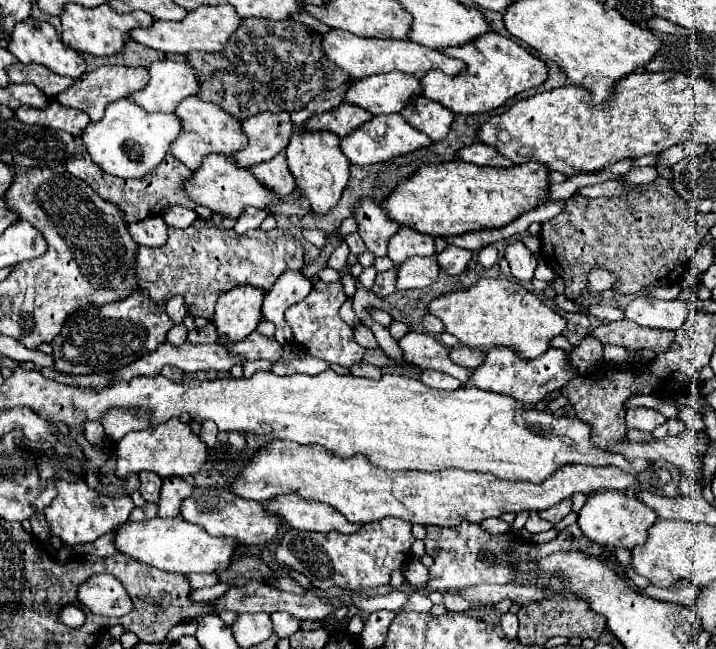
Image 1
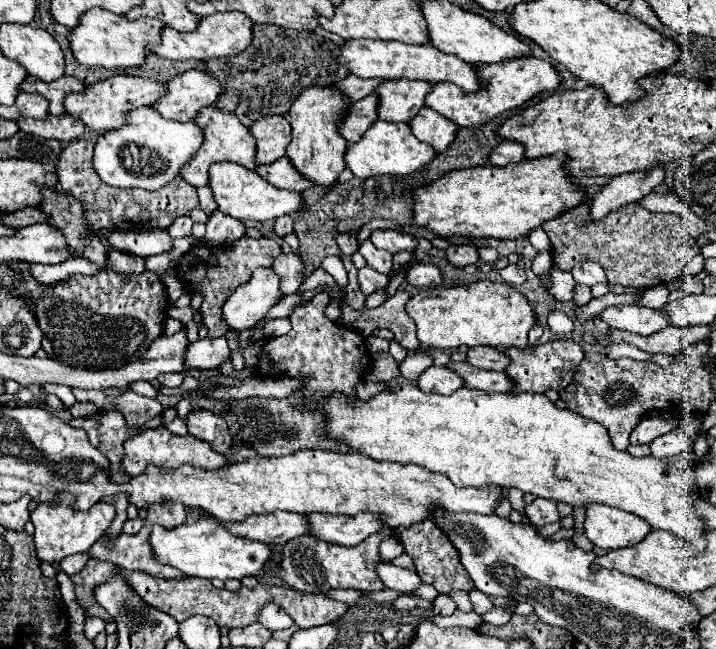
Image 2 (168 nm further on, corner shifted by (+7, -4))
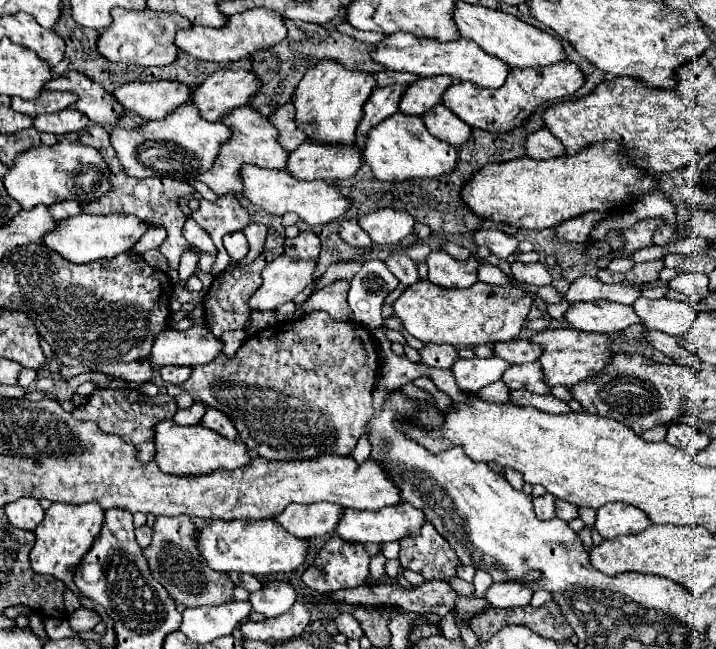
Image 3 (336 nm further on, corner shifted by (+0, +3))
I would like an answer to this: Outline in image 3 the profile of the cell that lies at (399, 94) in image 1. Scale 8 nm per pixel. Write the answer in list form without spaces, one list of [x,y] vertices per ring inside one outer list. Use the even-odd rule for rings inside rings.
[[[431,76],[431,78],[419,78],[413,84],[407,86],[403,100],[399,102],[399,110],[403,114],[415,114],[423,116],[429,112],[435,104],[441,102],[441,94],[447,90],[447,86],[453,84],[451,76]]]

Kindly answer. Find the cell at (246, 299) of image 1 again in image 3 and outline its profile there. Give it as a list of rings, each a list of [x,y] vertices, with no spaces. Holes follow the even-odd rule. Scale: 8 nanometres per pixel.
[[[287,256],[275,258],[263,268],[263,284],[247,300],[249,308],[253,312],[275,310],[281,304],[293,300],[299,292],[305,290],[309,282],[313,282],[313,268],[313,260],[291,260]]]

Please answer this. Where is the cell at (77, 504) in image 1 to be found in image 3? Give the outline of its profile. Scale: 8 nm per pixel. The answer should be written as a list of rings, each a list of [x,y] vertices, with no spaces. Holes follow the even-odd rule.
[[[53,502],[45,510],[43,522],[35,530],[35,546],[29,554],[31,566],[39,574],[49,574],[59,580],[63,580],[69,588],[73,588],[73,574],[69,572],[71,566],[77,566],[83,558],[83,554],[91,548],[93,540],[99,536],[103,528],[103,508],[95,502],[87,502],[81,506],[69,506]]]

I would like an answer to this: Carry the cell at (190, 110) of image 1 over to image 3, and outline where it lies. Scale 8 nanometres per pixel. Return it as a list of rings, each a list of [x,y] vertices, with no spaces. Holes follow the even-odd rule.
[[[251,106],[235,108],[235,112],[229,112],[229,116],[223,116],[221,122],[227,124],[227,128],[231,128],[231,140],[227,140],[227,144],[219,148],[219,156],[215,158],[215,164],[211,166],[211,170],[199,176],[201,182],[205,182],[209,188],[217,192],[217,196],[223,196],[227,192],[241,194],[243,184],[239,178],[239,170],[243,164],[255,164],[261,168],[275,168],[275,170],[283,170],[287,166],[287,152],[277,142],[275,126],[259,112],[251,110]]]

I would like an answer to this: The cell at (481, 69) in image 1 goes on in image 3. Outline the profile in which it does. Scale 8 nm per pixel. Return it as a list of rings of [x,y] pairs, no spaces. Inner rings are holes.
[[[565,60],[563,64],[549,64],[547,68],[513,68],[505,80],[505,86],[499,90],[479,88],[469,82],[455,82],[443,94],[443,104],[473,128],[489,132],[509,132],[515,126],[523,124],[523,120],[537,106],[547,100],[563,100],[571,96],[581,84],[583,72],[577,68],[577,64]]]

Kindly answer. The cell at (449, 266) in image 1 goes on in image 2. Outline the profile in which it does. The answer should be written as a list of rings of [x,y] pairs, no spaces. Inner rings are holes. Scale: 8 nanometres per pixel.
[[[450,245],[446,249],[446,257],[456,267],[466,267],[468,263],[478,263],[478,247],[476,245]]]

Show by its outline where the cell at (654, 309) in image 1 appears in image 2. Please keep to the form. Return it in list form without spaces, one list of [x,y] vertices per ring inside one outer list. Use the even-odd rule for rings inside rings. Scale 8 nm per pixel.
[[[636,305],[606,307],[598,317],[604,323],[608,323],[608,327],[612,329],[620,329],[636,335],[652,335],[662,327],[668,327],[668,319],[664,319],[660,311],[648,307],[636,307]]]

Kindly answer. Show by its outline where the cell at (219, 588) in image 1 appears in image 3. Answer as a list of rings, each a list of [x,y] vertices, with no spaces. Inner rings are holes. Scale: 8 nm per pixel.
[[[271,582],[259,592],[249,594],[249,602],[255,612],[263,614],[265,618],[275,618],[291,610],[295,604],[295,590],[287,582]]]

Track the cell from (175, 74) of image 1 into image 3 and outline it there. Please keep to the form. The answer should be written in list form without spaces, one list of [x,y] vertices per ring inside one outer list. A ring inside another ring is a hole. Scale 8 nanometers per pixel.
[[[217,70],[205,82],[195,86],[191,102],[205,120],[219,120],[229,110],[245,106],[259,90],[259,80],[249,70]]]

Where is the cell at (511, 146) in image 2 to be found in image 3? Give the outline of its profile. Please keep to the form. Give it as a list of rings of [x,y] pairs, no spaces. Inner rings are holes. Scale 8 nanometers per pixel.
[[[541,128],[527,136],[527,156],[531,158],[563,156],[563,144],[555,136],[551,136],[547,128]]]

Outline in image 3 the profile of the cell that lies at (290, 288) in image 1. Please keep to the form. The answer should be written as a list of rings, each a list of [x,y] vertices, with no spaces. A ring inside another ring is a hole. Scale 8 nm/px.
[[[301,232],[297,238],[285,238],[285,256],[291,260],[317,260],[321,252],[321,242],[313,232]]]

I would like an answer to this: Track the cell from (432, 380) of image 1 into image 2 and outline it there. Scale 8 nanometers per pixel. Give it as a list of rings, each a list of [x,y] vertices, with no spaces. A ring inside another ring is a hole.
[[[432,365],[418,377],[418,387],[422,391],[436,391],[440,395],[452,395],[454,391],[464,387],[464,379],[448,369],[448,367],[436,367]]]

